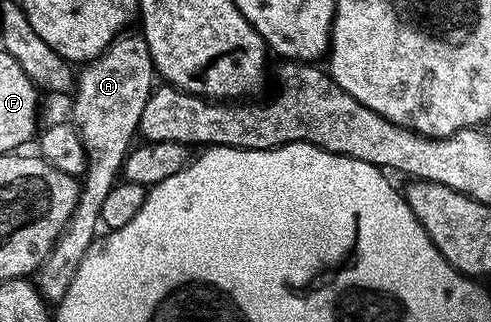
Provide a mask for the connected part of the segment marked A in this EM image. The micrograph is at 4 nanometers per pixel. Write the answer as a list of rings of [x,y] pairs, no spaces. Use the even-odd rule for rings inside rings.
[[[126,32],[115,38],[110,43],[110,47],[99,58],[94,58],[91,62],[87,62],[81,67],[80,73],[76,78],[76,85],[72,95],[72,101],[74,101],[72,125],[78,131],[80,140],[86,149],[86,172],[80,178],[78,199],[72,216],[66,221],[66,226],[60,232],[52,252],[48,252],[48,256],[36,271],[38,290],[47,303],[50,304],[61,302],[62,297],[68,292],[68,288],[88,252],[88,248],[96,241],[94,229],[99,229],[102,220],[100,208],[104,204],[104,196],[108,196],[108,192],[112,192],[112,188],[119,181],[122,161],[126,159],[127,154],[132,149],[132,143],[135,141],[133,138],[136,138],[138,134],[140,116],[144,116],[144,104],[150,99],[150,92],[156,86],[154,61],[148,52],[146,39],[142,37],[141,33],[130,33]]]

